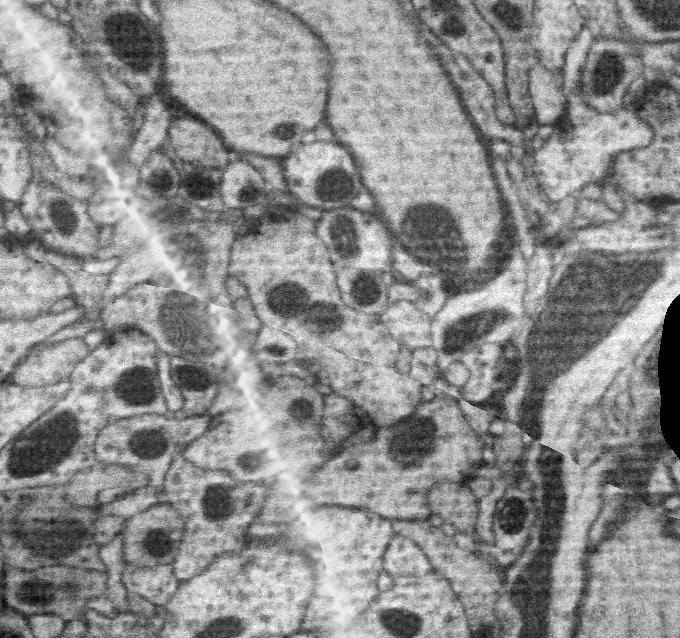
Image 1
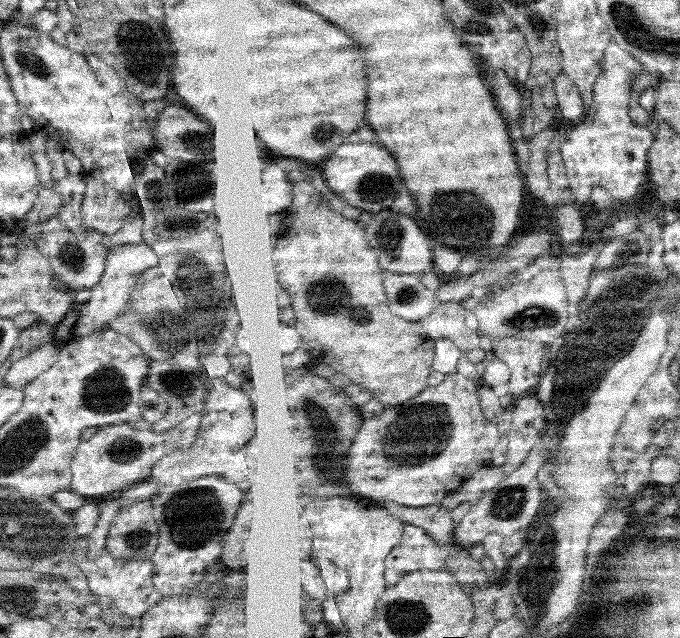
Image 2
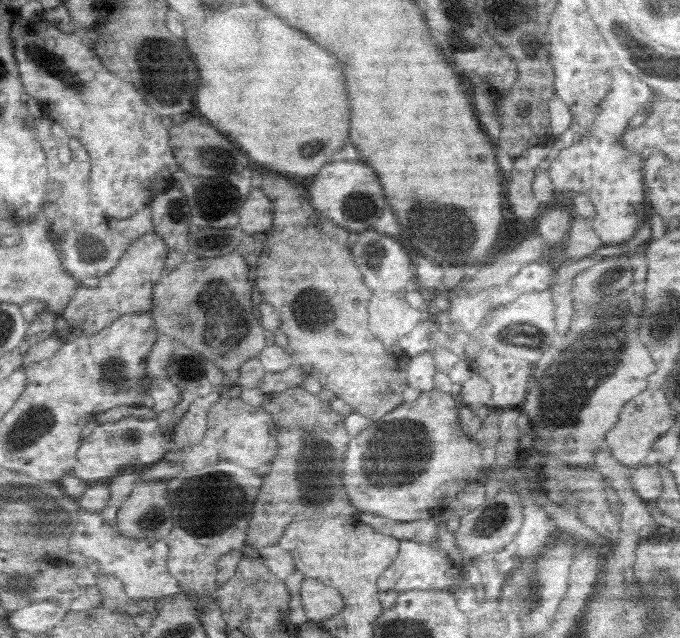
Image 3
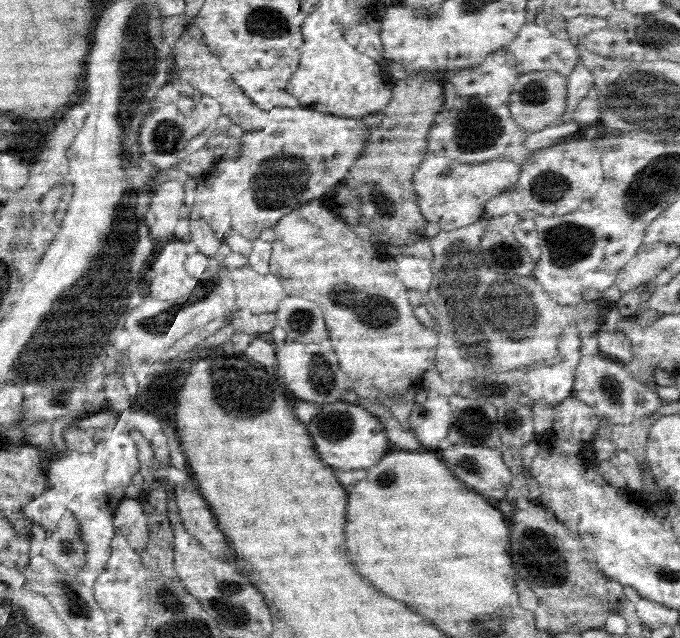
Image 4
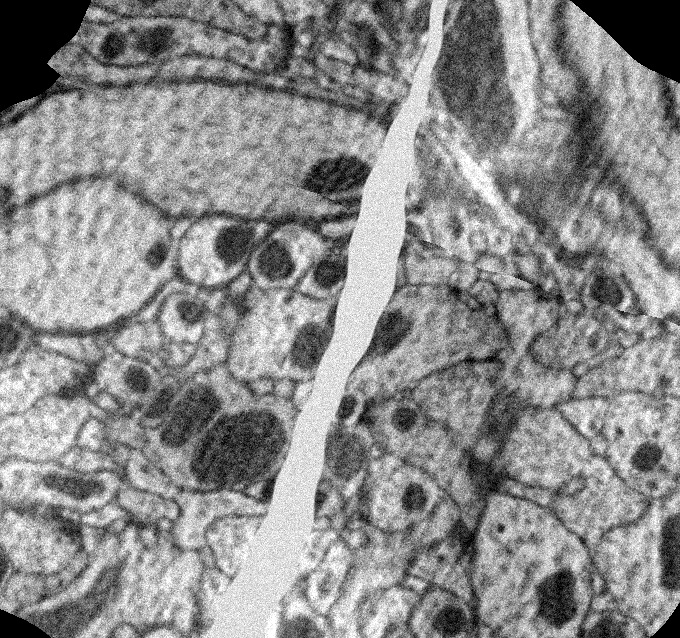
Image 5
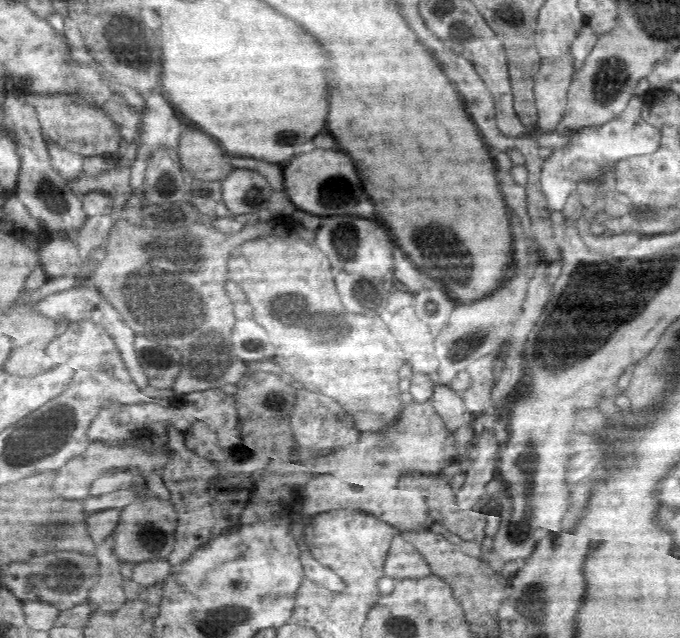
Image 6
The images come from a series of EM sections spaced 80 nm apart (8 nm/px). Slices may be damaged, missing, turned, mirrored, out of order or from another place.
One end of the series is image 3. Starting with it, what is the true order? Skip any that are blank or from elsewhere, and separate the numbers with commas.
3, 2, 4, 1, 6, 5

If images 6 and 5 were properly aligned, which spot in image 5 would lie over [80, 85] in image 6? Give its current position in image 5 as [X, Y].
[11, 403]

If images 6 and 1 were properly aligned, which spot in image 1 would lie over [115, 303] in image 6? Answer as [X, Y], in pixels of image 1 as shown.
[148, 322]

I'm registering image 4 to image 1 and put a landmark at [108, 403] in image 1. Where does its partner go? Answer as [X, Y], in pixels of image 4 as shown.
[592, 228]

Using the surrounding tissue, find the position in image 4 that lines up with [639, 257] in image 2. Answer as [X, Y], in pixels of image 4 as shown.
[50, 387]

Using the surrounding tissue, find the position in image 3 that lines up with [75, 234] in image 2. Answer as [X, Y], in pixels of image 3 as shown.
[85, 218]

